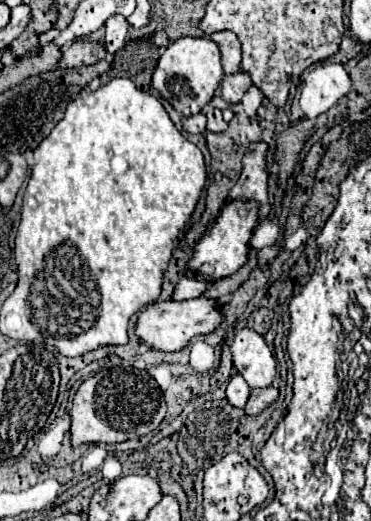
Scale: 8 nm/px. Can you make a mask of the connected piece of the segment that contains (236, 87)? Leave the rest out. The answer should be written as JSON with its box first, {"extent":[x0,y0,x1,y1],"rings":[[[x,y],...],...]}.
{"extent":[220,72,252,104],"rings":[[[238,72],[234,76],[224,76],[222,84],[220,84],[220,96],[228,104],[238,104],[250,86],[252,86],[252,80],[246,72]]]}

